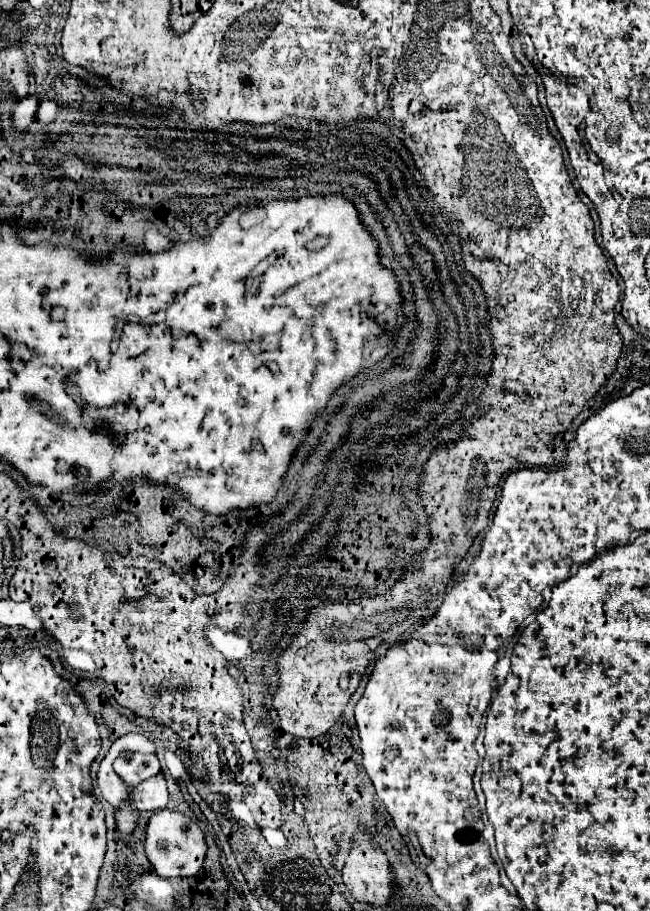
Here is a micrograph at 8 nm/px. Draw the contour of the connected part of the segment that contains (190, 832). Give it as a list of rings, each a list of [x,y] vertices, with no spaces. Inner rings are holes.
[[[161,809],[151,815],[147,823],[147,839],[145,839],[147,857],[153,869],[161,877],[195,877],[203,867],[203,859],[207,853],[207,843],[203,831],[183,813],[175,813],[169,809]]]

